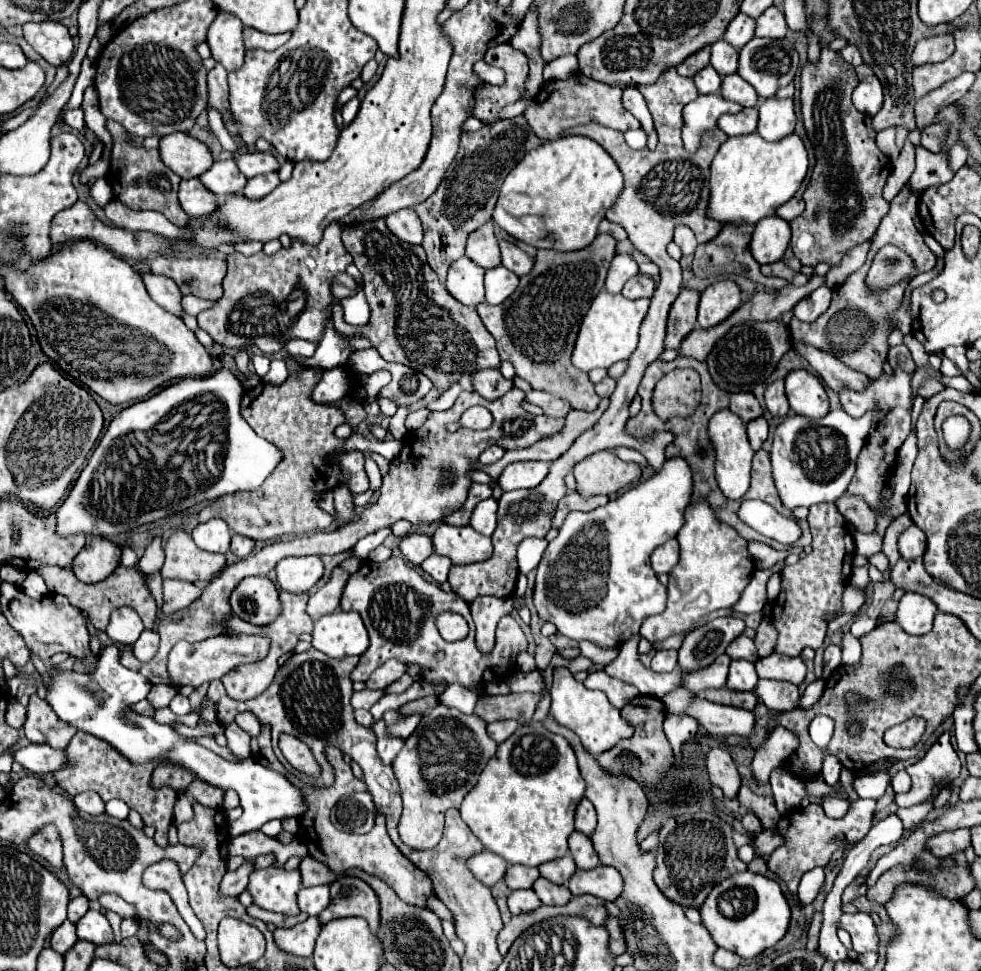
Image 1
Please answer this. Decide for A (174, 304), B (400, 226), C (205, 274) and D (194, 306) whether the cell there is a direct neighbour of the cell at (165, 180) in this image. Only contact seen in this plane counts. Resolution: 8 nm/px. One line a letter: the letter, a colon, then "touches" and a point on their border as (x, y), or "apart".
A: apart
B: apart
C: apart
D: apart

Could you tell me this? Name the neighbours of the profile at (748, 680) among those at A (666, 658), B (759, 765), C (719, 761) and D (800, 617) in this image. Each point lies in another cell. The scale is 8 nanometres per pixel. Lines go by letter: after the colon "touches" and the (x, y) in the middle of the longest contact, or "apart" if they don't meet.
A: apart
B: apart
C: apart
D: apart

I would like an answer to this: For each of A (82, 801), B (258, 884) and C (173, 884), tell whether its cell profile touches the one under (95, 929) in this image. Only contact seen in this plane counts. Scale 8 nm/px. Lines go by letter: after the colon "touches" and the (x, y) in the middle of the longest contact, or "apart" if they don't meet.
A: apart
B: apart
C: apart

